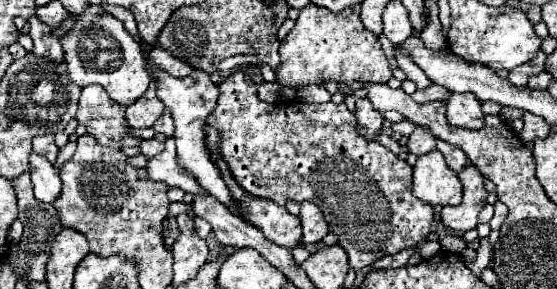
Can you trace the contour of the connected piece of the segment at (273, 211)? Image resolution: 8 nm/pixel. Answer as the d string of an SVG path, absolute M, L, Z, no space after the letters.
M207 126L205 128L205 132L207 132L207 148L209 148L209 152L211 152L211 158L215 160L215 164L219 166L219 170L221 170L221 176L223 176L223 180L225 180L225 184L229 186L229 190L231 190L231 194L233 194L233 198L247 210L247 212L239 212L239 214L243 214L243 218L249 222L249 224L253 224L255 228L259 228L263 234L265 234L265 238L267 240L271 240L271 242L275 242L277 246L283 246L283 248L289 248L289 250L293 250L293 248L297 248L299 244L303 244L301 242L301 222L299 222L299 216L293 216L293 214L289 214L287 210L285 210L285 206L279 206L277 202L269 202L269 198L255 198L253 194L247 194L247 190L243 190L243 188L239 188L237 186L237 180L235 180L235 176L231 174L231 170L229 170L229 166L227 166L227 162L223 160L223 156L221 156L221 152L219 152L219 132L215 130L215 128L211 128L211 126Z

